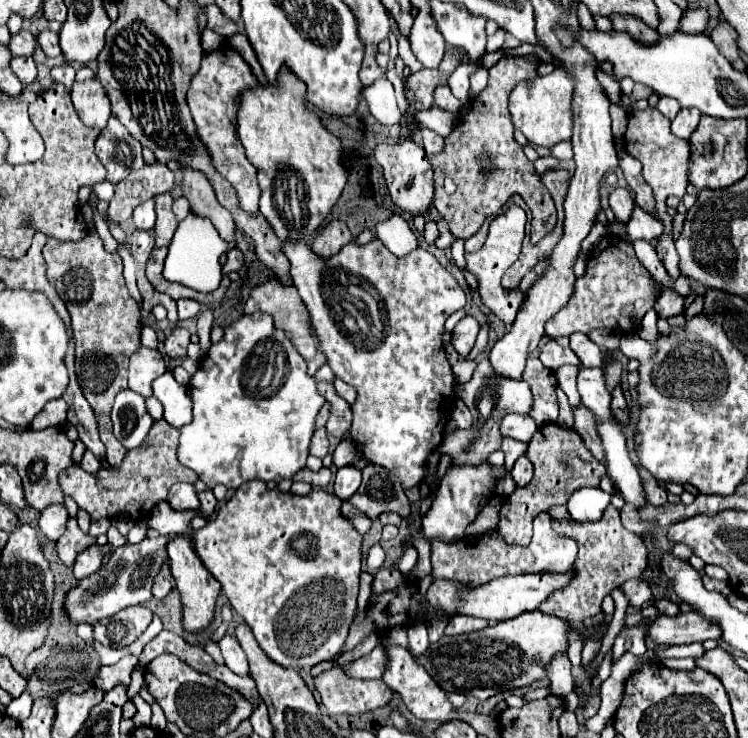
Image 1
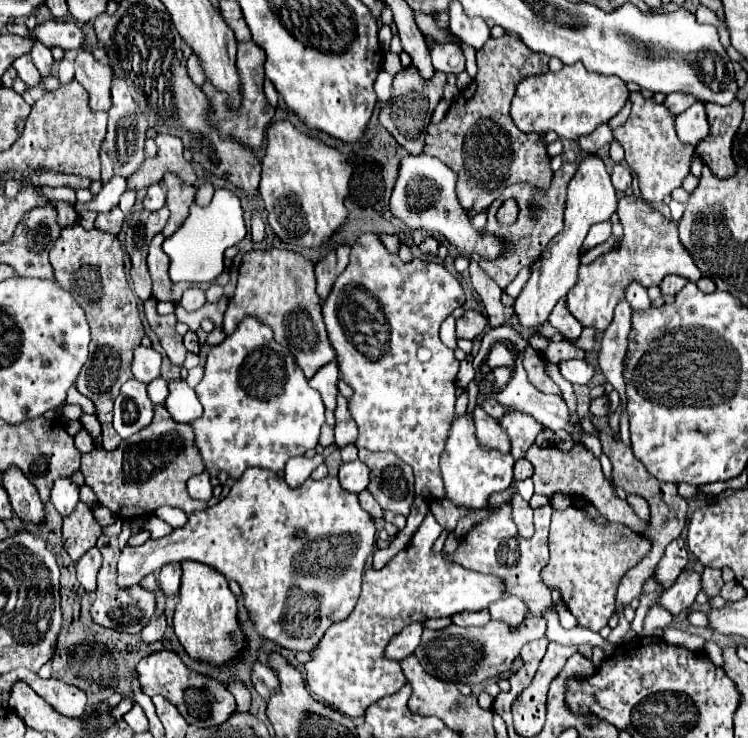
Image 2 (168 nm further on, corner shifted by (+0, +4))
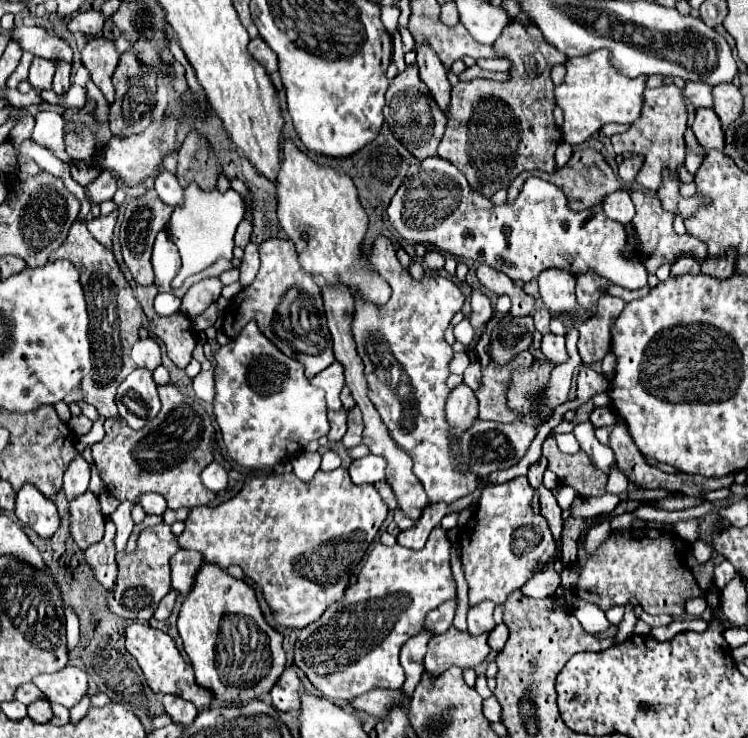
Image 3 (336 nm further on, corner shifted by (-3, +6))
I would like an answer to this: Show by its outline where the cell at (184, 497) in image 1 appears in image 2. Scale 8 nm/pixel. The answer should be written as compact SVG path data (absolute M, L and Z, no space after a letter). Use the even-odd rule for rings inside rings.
M204 470L198 476L192 476L188 480L188 494L192 498L200 498L200 500L210 500L212 498L212 484L210 484L210 474Z

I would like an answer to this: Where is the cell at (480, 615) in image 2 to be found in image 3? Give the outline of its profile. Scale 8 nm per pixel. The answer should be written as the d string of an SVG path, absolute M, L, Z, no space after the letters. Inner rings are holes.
M481 602L481 604L477 604L477 606L473 606L473 608L469 610L467 624L469 624L469 632L471 632L473 636L483 634L483 632L495 628L493 610L495 610L495 602Z

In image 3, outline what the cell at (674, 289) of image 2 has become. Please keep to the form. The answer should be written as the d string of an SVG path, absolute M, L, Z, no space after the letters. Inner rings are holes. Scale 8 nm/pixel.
M679 258L671 266L671 276L679 276L679 274L699 274L699 270L701 270L701 266L693 258Z

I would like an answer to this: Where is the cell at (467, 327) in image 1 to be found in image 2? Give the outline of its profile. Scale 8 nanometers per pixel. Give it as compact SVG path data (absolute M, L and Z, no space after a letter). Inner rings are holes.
M466 310L462 318L456 320L456 334L466 340L474 340L488 326L488 318L482 312Z

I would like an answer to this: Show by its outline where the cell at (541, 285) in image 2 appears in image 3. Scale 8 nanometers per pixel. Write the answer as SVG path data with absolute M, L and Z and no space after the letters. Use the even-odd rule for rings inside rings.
M617 190L615 194L607 194L607 198L603 198L603 210L609 218L619 220L621 224L629 224L631 218L635 216L635 206L631 202L629 192Z

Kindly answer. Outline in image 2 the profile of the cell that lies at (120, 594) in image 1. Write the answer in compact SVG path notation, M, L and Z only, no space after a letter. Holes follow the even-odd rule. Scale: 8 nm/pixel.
M248 468L224 500L202 512L190 514L188 522L174 528L170 536L148 540L142 546L122 548L118 562L118 584L138 584L146 574L158 572L168 562L204 562L220 570L228 580L236 580L240 584L250 618L264 638L294 652L310 652L312 644L324 636L328 626L342 620L342 616L348 616L356 606L362 584L362 568L374 548L374 542L374 518L360 506L358 494L344 490L336 476L306 480L300 488L290 488L276 472Z

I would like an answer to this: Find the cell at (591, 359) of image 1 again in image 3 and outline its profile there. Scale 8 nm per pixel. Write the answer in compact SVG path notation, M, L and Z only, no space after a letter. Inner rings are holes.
M543 270L539 274L539 294L551 312L575 312L575 276L565 270Z

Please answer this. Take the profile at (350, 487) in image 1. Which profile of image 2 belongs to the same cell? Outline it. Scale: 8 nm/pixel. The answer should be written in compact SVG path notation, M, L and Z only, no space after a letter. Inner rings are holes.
M354 460L350 464L342 464L340 466L338 478L340 478L340 484L348 492L356 492L358 494L358 492L362 492L368 486L368 482L370 482L370 470L368 470L368 466L364 462Z

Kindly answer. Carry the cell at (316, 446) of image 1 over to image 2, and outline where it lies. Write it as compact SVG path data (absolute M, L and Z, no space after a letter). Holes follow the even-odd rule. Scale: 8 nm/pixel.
M326 412L326 422L320 434L320 444L322 446L330 446L334 444L334 412Z

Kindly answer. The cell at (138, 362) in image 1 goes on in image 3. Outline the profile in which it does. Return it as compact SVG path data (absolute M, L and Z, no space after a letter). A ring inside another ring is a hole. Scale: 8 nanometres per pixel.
M147 338L147 340L139 340L135 342L133 350L131 350L131 358L135 360L135 364L139 368L147 368L147 370L155 370L157 366L161 366L161 352L155 340Z

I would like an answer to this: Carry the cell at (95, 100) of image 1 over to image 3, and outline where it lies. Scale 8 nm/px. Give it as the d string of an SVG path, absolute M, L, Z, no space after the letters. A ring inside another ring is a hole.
M91 38L85 48L81 50L81 62L89 70L91 80L97 84L97 88L105 94L107 102L113 102L113 84L111 76L115 72L115 66L119 62L119 54L113 48L111 40L105 38Z

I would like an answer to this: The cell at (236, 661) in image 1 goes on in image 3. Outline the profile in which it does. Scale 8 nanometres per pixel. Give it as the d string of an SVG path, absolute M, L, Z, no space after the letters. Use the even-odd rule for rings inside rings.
M285 668L279 682L271 688L269 696L273 700L273 706L281 712L287 710L299 710L301 702L299 702L299 690L301 690L301 680L295 674L295 670Z

